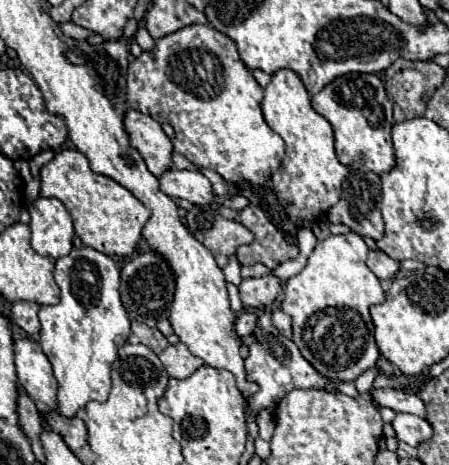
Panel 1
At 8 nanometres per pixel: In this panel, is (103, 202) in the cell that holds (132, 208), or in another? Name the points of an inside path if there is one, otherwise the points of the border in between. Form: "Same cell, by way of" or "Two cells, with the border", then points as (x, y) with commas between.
Same cell, by way of (118, 205)

